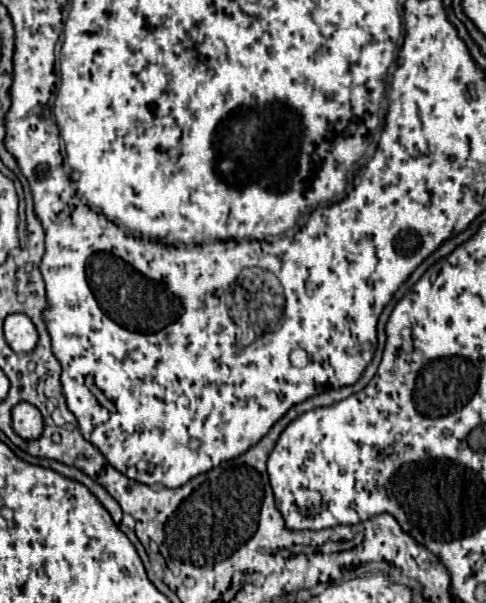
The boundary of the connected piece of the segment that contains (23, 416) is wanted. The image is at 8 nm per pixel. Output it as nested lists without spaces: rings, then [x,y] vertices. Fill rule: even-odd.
[[[20,401],[18,405],[12,407],[12,429],[26,441],[38,439],[44,429],[40,411],[34,405]]]

